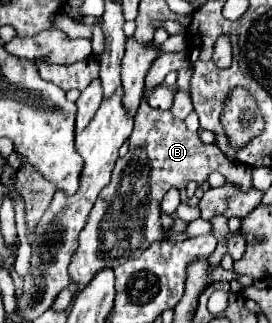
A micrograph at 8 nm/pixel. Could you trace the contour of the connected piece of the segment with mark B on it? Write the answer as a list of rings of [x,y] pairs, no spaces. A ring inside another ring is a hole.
[[[187,52],[161,54],[145,80],[145,92],[135,114],[135,128],[129,138],[129,152],[117,160],[111,182],[101,190],[95,206],[89,212],[87,224],[79,234],[79,246],[71,256],[69,276],[71,284],[83,288],[95,272],[103,268],[117,268],[119,264],[141,256],[151,240],[163,238],[161,210],[159,204],[169,188],[185,188],[189,182],[203,184],[211,172],[221,172],[227,182],[239,184],[241,188],[251,188],[251,168],[239,162],[227,160],[227,156],[217,148],[217,144],[201,142],[197,132],[189,132],[185,122],[175,118],[171,112],[159,112],[149,106],[147,98],[151,92],[163,84],[171,70],[189,68]]]

